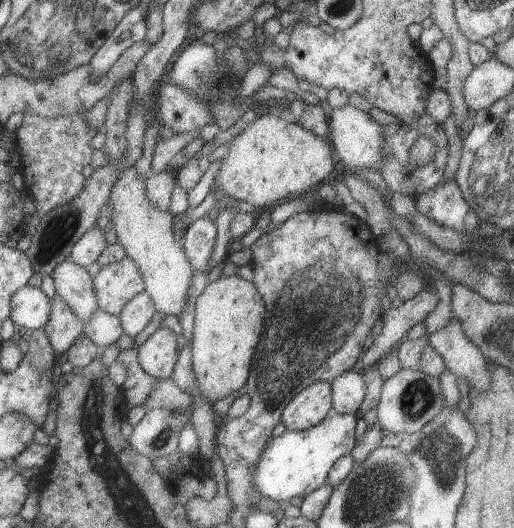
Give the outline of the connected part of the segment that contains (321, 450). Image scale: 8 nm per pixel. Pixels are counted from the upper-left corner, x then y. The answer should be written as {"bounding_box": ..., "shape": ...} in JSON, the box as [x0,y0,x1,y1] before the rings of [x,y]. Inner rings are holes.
{"bounding_box":[252,412,357,505],"shape":[[[332,412],[320,424],[305,431],[285,431],[277,438],[270,438],[258,464],[252,470],[256,490],[279,503],[287,505],[290,498],[304,498],[326,483],[332,465],[338,458],[351,454],[357,445],[357,418],[354,414]]]}

